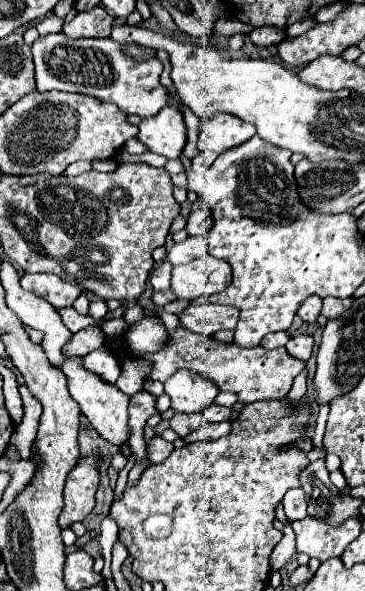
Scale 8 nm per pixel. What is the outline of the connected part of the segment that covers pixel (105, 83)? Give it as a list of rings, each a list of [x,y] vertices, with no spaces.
[[[57,32],[57,34],[47,34],[43,38],[37,38],[31,50],[33,50],[33,60],[35,60],[35,78],[37,78],[39,92],[63,90],[63,92],[89,94],[103,102],[117,104],[125,114],[139,114],[141,118],[155,116],[167,104],[167,90],[159,82],[159,76],[163,72],[161,60],[149,58],[149,60],[137,62],[131,56],[123,54],[121,46],[111,38],[77,38],[75,40]]]

